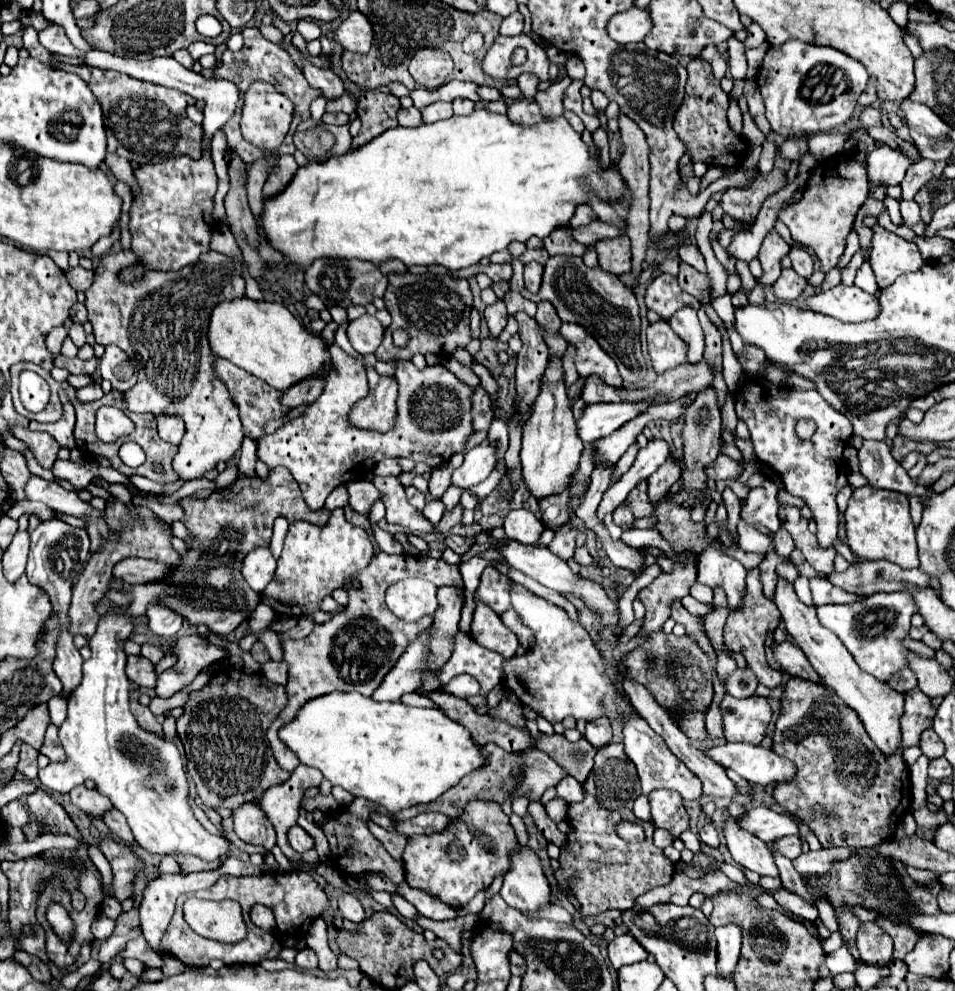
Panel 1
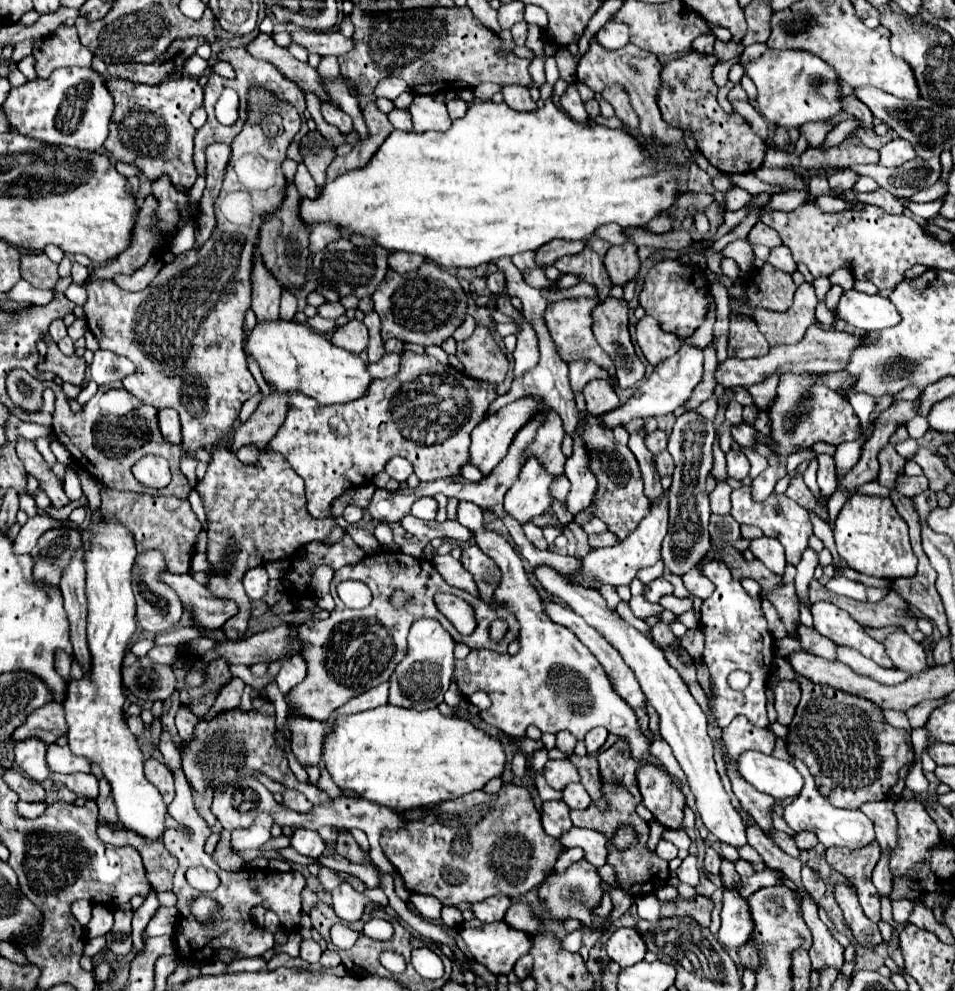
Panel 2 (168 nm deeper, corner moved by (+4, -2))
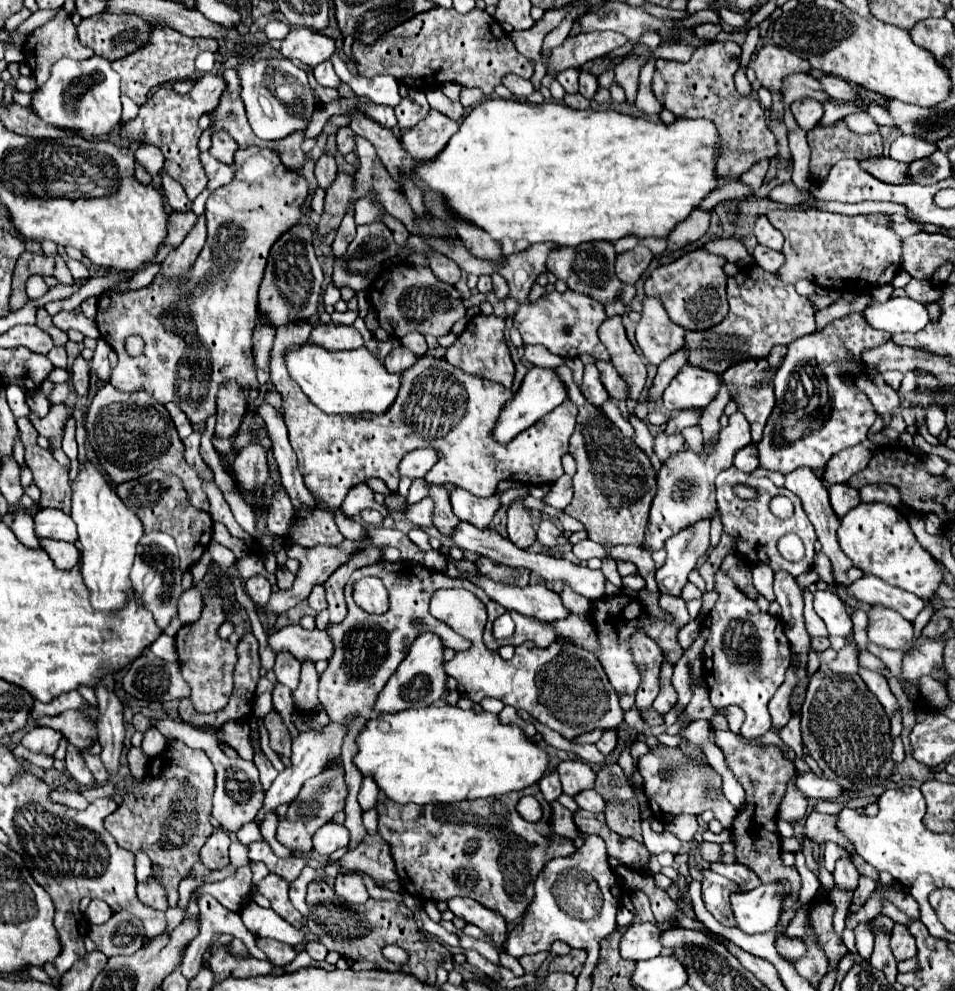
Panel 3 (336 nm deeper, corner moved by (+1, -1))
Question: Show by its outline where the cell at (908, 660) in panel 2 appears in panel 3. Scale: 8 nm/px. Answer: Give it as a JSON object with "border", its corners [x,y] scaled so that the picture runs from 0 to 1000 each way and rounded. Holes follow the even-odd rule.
{"border":[[[913,610],[909,617],[909,645],[928,655],[942,655],[957,643],[955,629],[945,621],[928,615],[926,610]]]}

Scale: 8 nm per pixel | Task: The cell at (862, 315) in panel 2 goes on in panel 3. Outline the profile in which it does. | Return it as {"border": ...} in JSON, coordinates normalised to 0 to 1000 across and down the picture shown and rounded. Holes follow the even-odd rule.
{"border":[[[934,300],[928,306],[913,304],[905,318],[915,332],[926,332],[930,336],[959,336],[974,326],[970,308],[953,300]]]}

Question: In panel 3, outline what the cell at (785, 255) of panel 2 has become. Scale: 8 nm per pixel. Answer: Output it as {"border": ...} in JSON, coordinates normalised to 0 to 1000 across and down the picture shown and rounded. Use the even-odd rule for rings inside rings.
{"border":[[[792,247],[790,255],[787,255],[787,261],[790,261],[792,267],[796,267],[804,275],[813,275],[817,271],[817,267],[821,265],[821,257],[817,253],[804,251],[800,247]]]}

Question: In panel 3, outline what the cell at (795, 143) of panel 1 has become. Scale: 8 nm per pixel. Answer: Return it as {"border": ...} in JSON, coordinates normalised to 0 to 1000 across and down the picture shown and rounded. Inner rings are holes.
{"border":[[[894,114],[884,120],[894,134],[917,134],[921,128],[909,114]]]}

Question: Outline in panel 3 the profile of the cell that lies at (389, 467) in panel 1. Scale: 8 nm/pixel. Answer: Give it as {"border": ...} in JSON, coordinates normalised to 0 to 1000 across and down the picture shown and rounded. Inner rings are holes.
{"border":[[[434,453],[425,457],[425,461],[419,467],[419,479],[423,481],[444,481],[454,469],[459,467],[459,455],[457,453]]]}

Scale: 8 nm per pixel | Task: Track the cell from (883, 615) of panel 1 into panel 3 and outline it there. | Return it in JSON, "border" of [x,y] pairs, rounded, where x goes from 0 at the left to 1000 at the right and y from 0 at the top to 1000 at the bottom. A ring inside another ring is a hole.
{"border":[[[869,594],[852,598],[852,617],[861,623],[869,641],[886,643],[892,639],[892,627],[886,621],[886,615],[877,600]]]}

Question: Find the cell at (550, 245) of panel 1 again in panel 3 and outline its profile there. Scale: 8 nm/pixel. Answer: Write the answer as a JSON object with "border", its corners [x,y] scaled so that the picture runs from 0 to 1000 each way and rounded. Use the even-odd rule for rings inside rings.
{"border":[[[618,243],[614,247],[603,247],[601,251],[597,251],[597,249],[578,251],[576,259],[572,263],[572,271],[576,275],[580,275],[584,282],[593,284],[599,294],[612,296],[612,298],[620,300],[622,304],[628,304],[628,306],[651,304],[653,308],[660,308],[660,304],[666,298],[666,292],[664,292],[664,288],[655,288],[645,280],[643,263],[645,263],[645,253],[643,253],[641,245]]]}

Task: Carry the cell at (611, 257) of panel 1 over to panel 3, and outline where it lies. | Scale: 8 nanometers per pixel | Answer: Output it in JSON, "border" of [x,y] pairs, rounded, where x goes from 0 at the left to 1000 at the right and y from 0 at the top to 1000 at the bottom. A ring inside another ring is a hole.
{"border":[[[668,247],[668,249],[664,249],[664,251],[655,253],[655,255],[649,255],[645,259],[645,277],[653,286],[664,288],[670,282],[670,277],[679,271],[683,259],[685,257],[681,255],[681,251],[672,249],[672,247]]]}

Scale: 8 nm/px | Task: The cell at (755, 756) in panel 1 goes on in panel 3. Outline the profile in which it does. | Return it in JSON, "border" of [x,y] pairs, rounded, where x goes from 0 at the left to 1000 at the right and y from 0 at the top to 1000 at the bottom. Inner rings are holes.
{"border":[[[842,780],[834,784],[834,794],[840,800],[844,800],[844,804],[863,806],[863,808],[875,808],[886,800],[886,796],[877,792],[875,788],[865,786],[865,784],[854,784],[852,780]]]}

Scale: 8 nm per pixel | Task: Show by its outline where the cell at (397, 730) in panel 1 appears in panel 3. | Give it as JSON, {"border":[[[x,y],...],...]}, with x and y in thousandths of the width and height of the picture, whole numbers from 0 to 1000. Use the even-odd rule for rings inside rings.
{"border":[[[465,711],[465,713],[442,713],[442,715],[429,715],[429,717],[419,717],[419,719],[413,719],[413,721],[394,721],[385,728],[383,736],[377,740],[375,744],[375,762],[371,764],[371,770],[375,772],[375,776],[379,778],[379,782],[390,782],[392,788],[398,792],[398,796],[404,800],[404,804],[408,804],[410,808],[417,808],[421,812],[425,810],[436,810],[436,812],[446,812],[446,810],[475,810],[475,808],[486,808],[486,806],[501,806],[501,804],[515,804],[515,802],[528,802],[528,800],[534,800],[534,798],[547,798],[555,792],[561,792],[570,782],[572,782],[572,776],[574,776],[574,770],[576,770],[576,762],[565,756],[559,748],[555,748],[549,740],[549,736],[545,732],[538,732],[538,730],[526,730],[521,726],[521,721],[517,719],[498,719],[496,715],[482,715],[482,713],[471,713],[471,711]]]}

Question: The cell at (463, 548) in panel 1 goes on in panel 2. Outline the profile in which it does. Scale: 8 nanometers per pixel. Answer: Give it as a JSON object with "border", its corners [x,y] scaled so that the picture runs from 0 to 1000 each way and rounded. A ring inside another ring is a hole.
{"border":[[[497,549],[485,553],[481,567],[495,581],[504,603],[510,605],[512,612],[516,612],[516,616],[520,616],[523,612],[516,607],[516,595],[525,587],[525,577],[518,571],[518,567],[514,563],[510,563],[510,559],[506,559],[506,555],[502,555],[502,551],[497,551]]]}

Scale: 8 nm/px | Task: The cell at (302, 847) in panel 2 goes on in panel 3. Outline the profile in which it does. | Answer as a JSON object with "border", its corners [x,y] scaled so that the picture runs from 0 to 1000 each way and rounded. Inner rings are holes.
{"border":[[[350,828],[335,835],[329,843],[329,859],[333,859],[335,863],[346,863],[356,855],[364,855],[364,851],[366,851],[366,841],[360,837],[360,832]]]}

